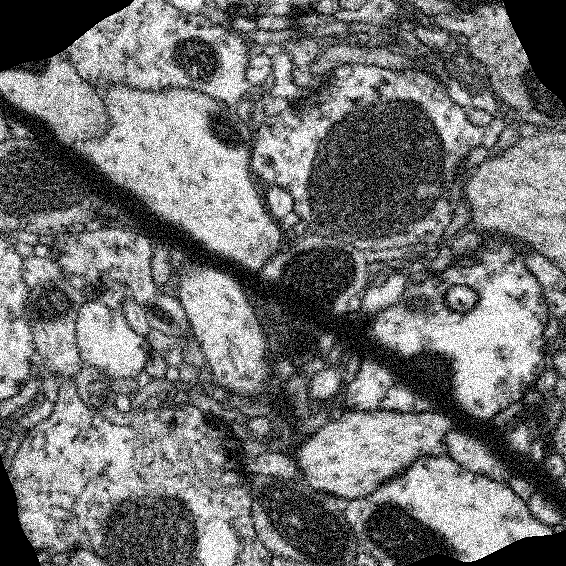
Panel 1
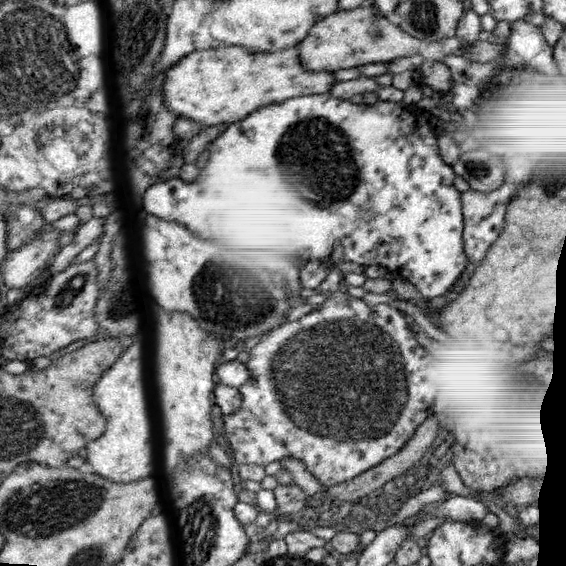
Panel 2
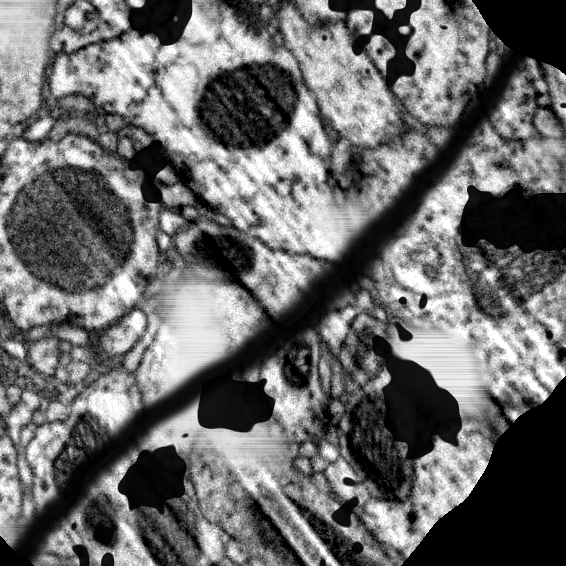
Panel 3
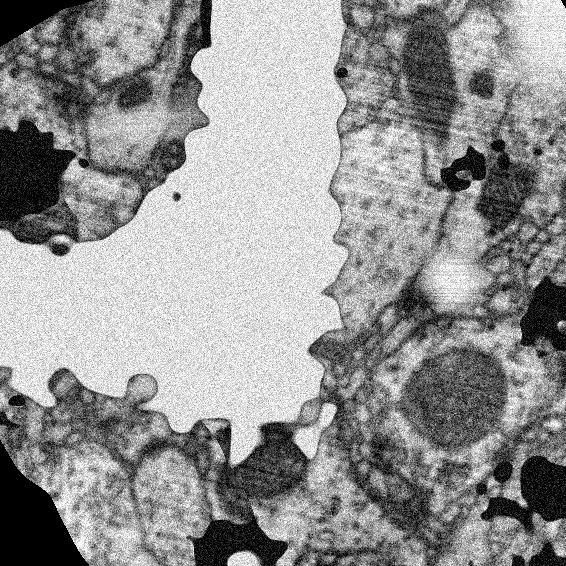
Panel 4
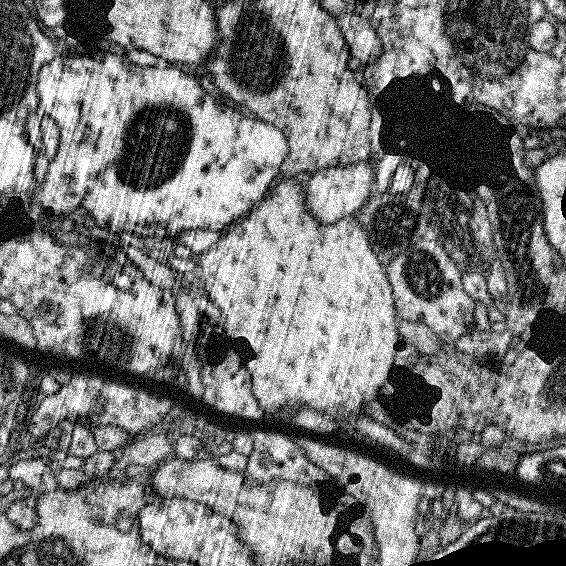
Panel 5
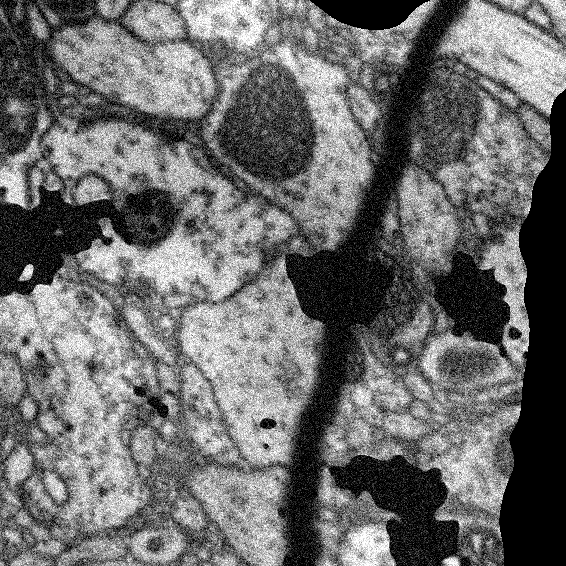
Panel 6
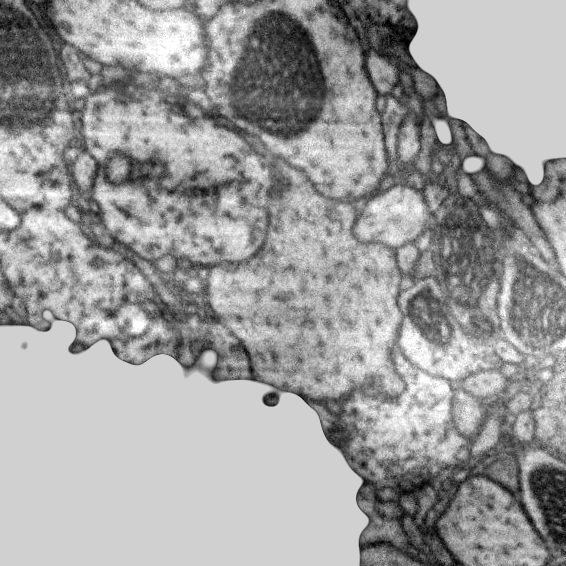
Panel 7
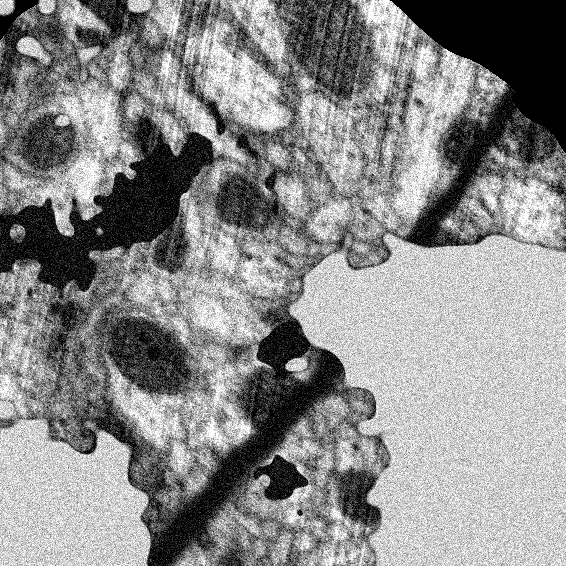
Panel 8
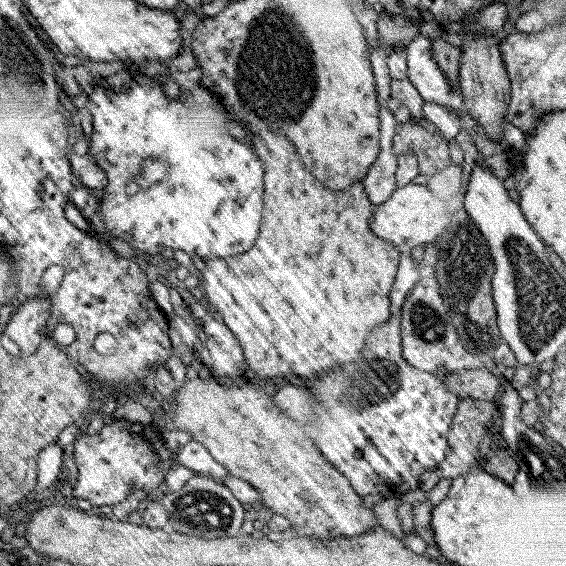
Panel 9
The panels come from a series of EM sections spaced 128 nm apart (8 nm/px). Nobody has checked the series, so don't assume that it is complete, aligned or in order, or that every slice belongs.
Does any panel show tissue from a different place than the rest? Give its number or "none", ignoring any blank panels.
8

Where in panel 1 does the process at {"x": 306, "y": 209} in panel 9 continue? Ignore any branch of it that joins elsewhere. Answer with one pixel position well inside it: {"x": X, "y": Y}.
{"x": 168, "y": 181}

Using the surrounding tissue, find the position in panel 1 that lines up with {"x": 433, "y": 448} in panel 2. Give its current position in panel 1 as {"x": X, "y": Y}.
{"x": 458, "y": 74}

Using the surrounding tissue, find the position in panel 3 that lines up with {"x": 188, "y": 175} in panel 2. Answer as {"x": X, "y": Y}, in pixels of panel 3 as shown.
{"x": 333, "y": 206}

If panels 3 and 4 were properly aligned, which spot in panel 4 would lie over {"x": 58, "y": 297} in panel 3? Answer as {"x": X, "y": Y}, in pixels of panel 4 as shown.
{"x": 488, "y": 340}

